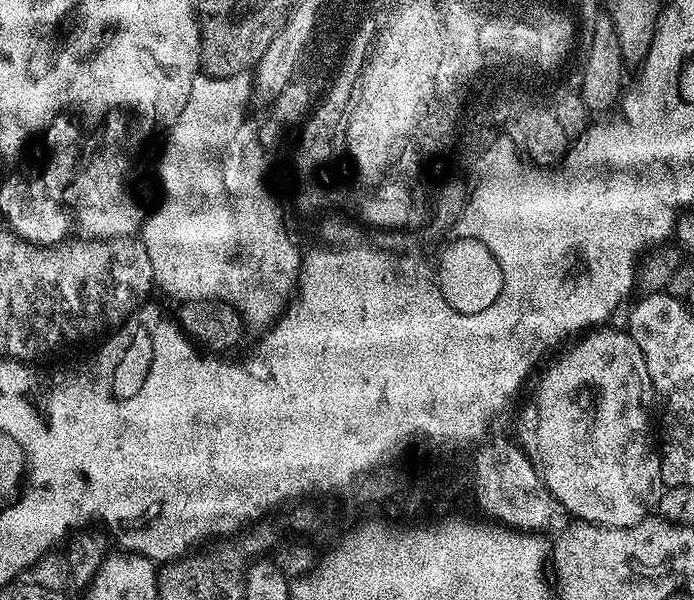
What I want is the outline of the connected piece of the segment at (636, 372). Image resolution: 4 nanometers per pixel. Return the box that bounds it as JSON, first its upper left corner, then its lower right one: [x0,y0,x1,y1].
[534,326,662,528]

